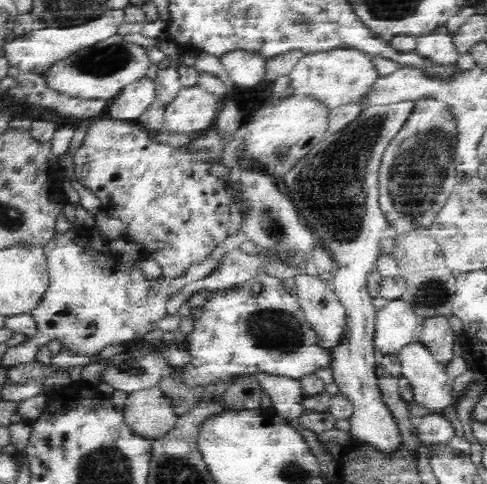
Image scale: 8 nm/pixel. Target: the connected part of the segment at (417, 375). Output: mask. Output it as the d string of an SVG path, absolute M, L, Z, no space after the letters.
M418 341L400 350L401 376L408 379L412 402L424 408L424 414L441 414L453 401L450 376Z

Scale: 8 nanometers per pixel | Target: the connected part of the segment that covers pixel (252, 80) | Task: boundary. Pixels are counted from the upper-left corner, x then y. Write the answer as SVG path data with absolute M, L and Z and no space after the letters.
M244 50L227 51L218 56L236 88L253 88L260 85L266 61L262 56Z

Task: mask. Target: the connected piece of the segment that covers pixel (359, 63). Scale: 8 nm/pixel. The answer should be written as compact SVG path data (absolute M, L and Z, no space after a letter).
M349 47L303 54L289 75L292 85L296 88L294 95L308 95L323 100L329 108L352 102L360 93L366 92L372 80L378 78L372 58L362 50Z

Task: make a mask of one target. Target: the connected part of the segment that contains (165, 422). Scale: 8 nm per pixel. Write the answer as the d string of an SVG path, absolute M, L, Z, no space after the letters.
M158 385L129 394L120 411L133 432L147 439L163 435L177 419Z

